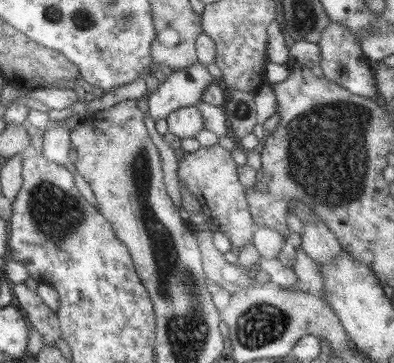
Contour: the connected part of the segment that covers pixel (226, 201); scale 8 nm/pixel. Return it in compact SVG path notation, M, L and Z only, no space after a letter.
M216 144L211 147L199 147L192 153L184 152L182 159L177 161L177 167L179 183L201 201L214 229L227 236L232 250L235 252L238 248L248 246L257 226L253 225L247 208L246 189L238 182L238 166L231 157L230 147Z

